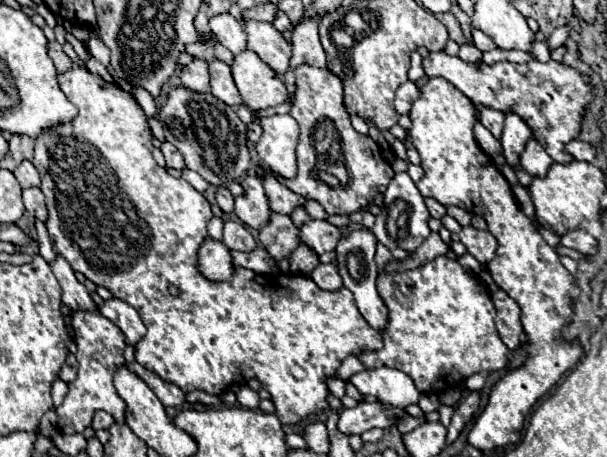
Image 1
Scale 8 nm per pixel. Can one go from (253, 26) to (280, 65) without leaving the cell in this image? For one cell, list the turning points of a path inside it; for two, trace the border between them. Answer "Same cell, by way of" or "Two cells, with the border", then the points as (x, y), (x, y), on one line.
Same cell, by way of (260, 47)

